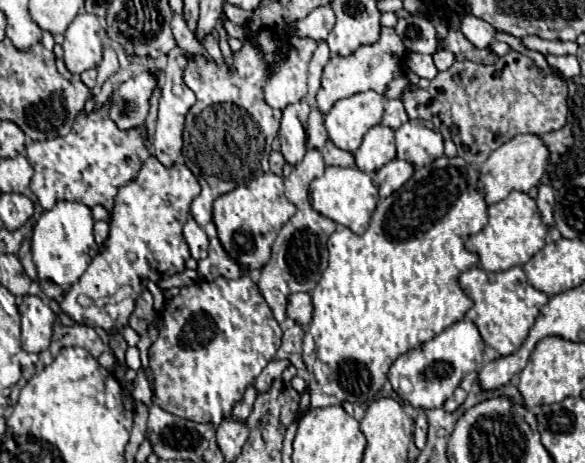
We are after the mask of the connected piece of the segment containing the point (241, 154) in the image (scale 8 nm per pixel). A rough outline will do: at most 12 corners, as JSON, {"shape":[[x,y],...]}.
{"shape":[[246,40],[232,64],[188,56],[196,94],[182,156],[202,192],[218,196],[270,170],[280,110],[272,72]]}

